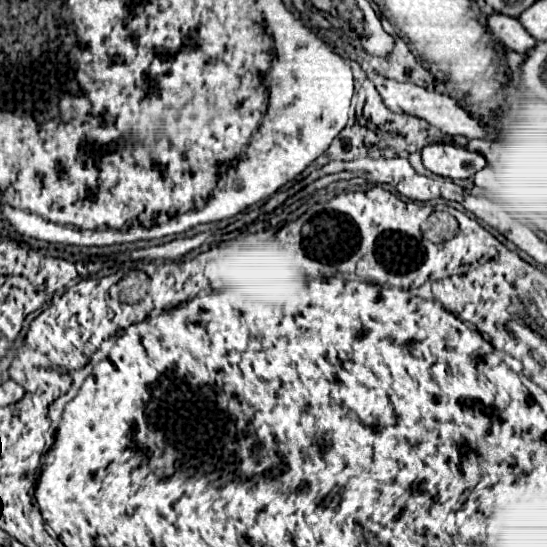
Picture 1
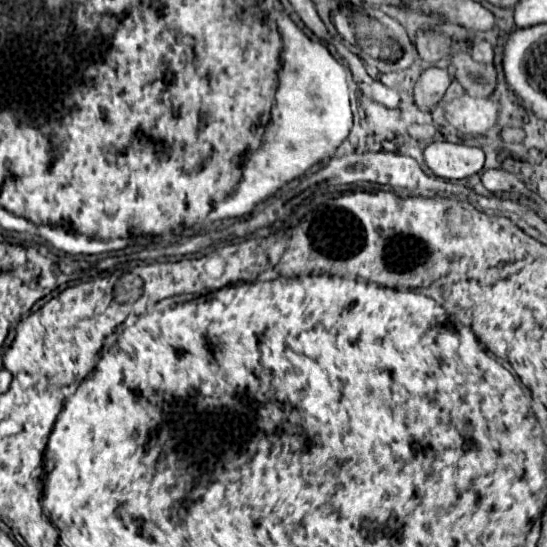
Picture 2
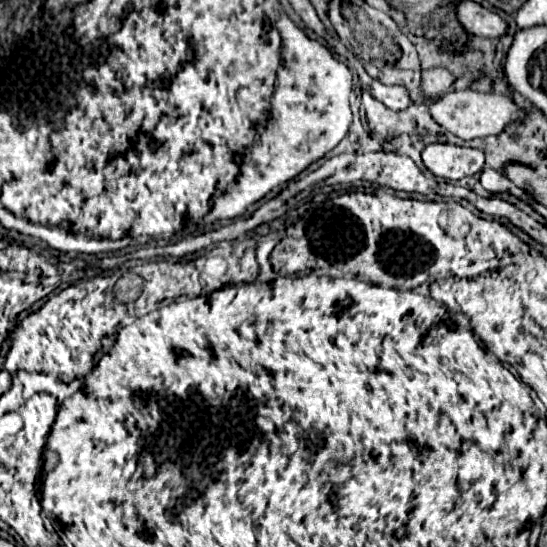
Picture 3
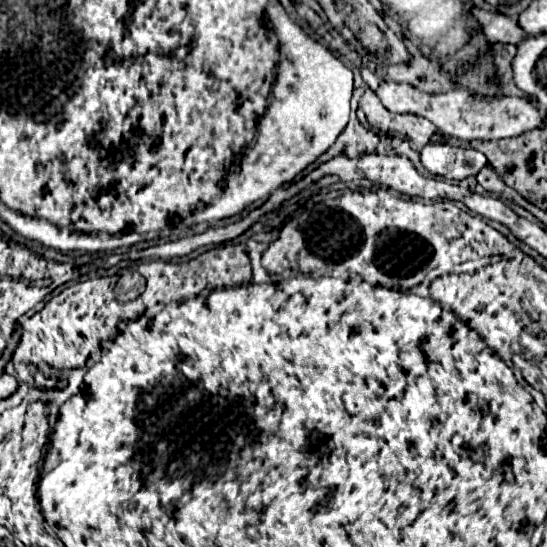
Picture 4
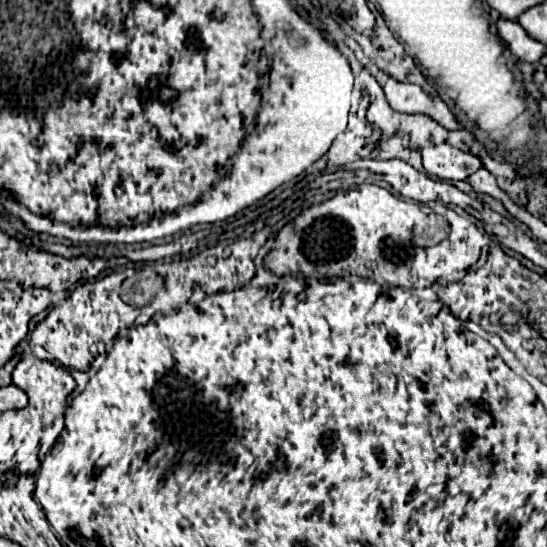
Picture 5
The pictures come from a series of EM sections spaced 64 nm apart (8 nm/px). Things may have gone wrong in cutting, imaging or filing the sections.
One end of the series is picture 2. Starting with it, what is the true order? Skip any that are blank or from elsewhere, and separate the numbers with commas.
2, 3, 4, 1, 5

